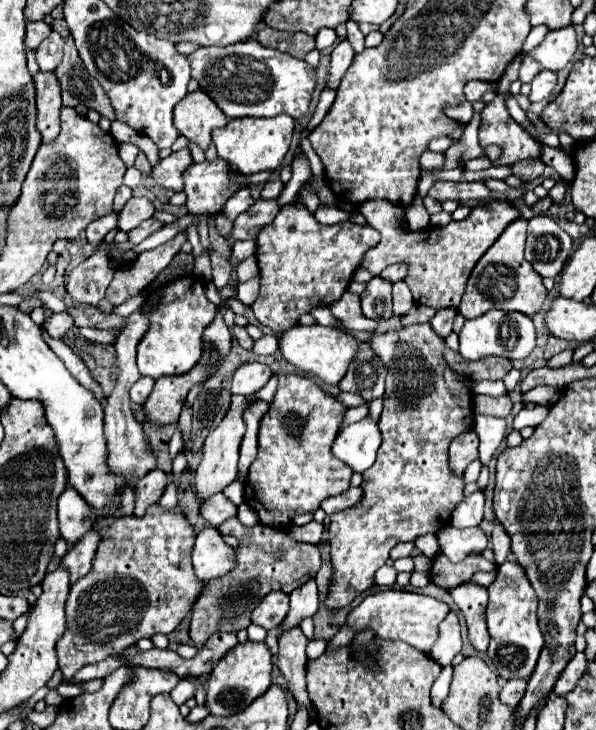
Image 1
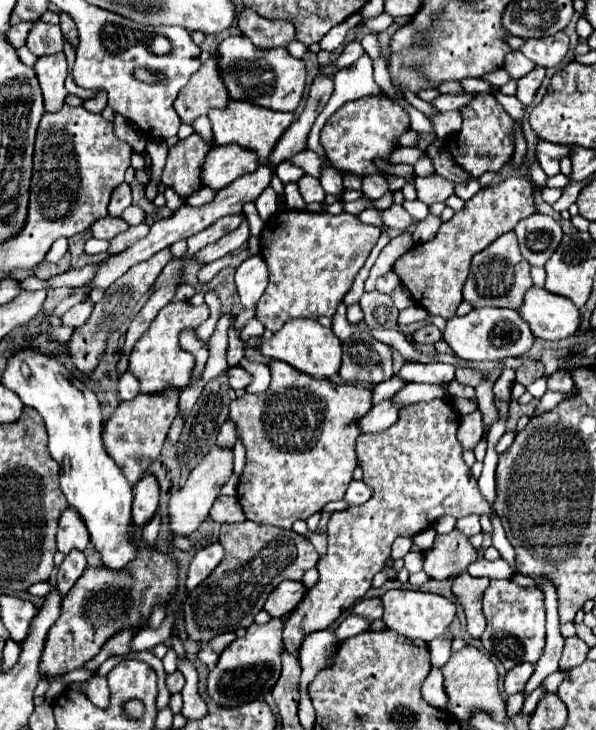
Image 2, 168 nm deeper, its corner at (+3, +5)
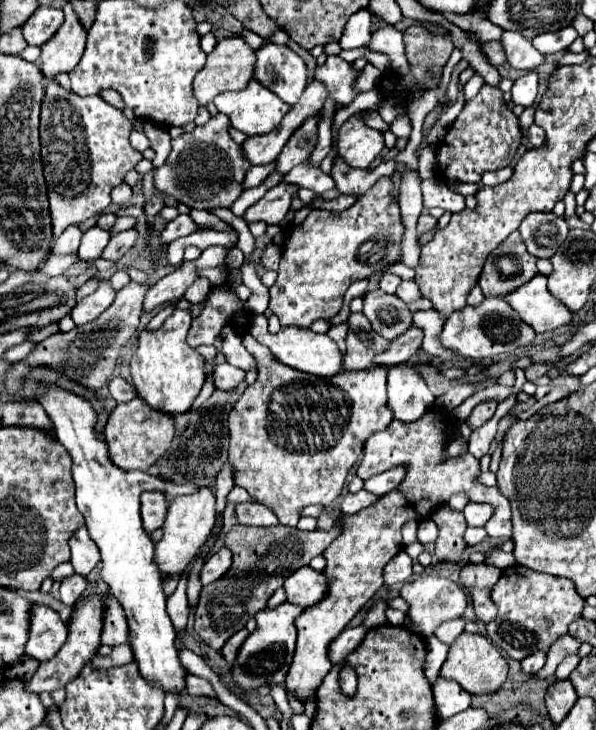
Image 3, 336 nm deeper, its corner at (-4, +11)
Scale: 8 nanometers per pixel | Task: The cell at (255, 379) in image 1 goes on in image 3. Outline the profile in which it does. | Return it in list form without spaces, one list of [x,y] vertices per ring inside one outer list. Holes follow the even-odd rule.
[[[222,363],[222,365],[216,365],[214,375],[216,375],[214,385],[218,389],[234,389],[236,385],[240,385],[244,381],[246,371],[240,367],[234,367],[230,363]]]

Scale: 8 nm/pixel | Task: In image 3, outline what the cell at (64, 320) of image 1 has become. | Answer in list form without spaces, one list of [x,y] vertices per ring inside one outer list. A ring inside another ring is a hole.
[[[104,279],[102,283],[100,283],[100,287],[92,293],[92,295],[88,295],[88,297],[84,297],[74,309],[72,309],[72,319],[74,319],[74,323],[80,327],[80,325],[84,325],[84,323],[90,323],[90,321],[94,321],[112,301],[114,301],[114,295],[116,295],[116,291],[110,287],[110,283]]]

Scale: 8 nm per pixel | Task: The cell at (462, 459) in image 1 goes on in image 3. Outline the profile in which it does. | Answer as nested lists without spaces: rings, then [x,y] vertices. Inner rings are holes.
[[[484,401],[484,403],[480,403],[480,405],[474,407],[474,411],[470,413],[470,417],[468,417],[464,423],[466,423],[470,429],[478,429],[478,427],[482,427],[486,421],[492,419],[494,411],[496,411],[496,401]]]

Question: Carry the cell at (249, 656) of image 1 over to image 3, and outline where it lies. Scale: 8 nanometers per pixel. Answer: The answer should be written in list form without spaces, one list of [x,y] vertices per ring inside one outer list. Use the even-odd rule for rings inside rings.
[[[282,603],[276,609],[262,609],[256,613],[258,627],[254,633],[246,637],[242,643],[238,657],[230,669],[232,681],[238,685],[240,691],[250,693],[262,687],[270,687],[272,683],[284,683],[286,673],[290,669],[292,657],[294,657],[294,645],[296,645],[296,629],[294,629],[294,619],[304,611],[300,605],[290,605]]]

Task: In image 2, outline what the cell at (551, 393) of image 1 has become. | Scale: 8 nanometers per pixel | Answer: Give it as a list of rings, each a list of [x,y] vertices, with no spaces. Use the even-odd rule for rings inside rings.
[[[555,371],[549,379],[547,379],[547,387],[549,391],[569,391],[573,389],[573,377],[569,371]]]

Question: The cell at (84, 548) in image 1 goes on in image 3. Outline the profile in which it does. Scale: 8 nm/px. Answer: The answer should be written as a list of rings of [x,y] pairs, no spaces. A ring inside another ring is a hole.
[[[74,573],[60,583],[60,601],[66,605],[74,605],[78,597],[84,593],[84,589],[86,589],[86,577]]]

